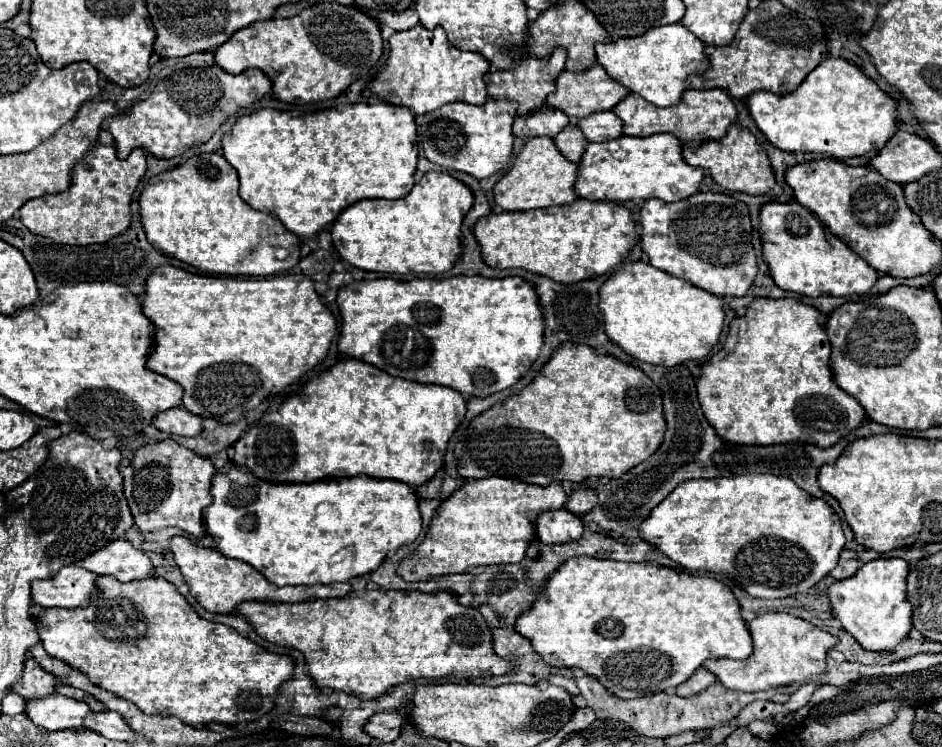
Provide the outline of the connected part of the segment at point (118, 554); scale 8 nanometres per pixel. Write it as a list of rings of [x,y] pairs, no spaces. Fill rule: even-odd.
[[[126,539],[112,541],[92,557],[86,557],[82,561],[82,567],[90,569],[96,575],[112,575],[118,581],[134,581],[154,575],[154,565],[148,555],[132,547]]]

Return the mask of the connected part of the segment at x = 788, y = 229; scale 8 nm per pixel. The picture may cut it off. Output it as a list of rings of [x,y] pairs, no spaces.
[[[766,203],[760,211],[760,233],[764,259],[780,289],[808,297],[846,297],[862,295],[878,281],[878,273],[864,259],[834,237],[810,209],[798,203]]]

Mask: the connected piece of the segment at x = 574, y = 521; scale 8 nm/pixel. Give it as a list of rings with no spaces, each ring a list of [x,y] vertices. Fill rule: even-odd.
[[[568,509],[546,511],[536,521],[536,535],[542,543],[558,545],[558,543],[572,543],[582,537],[584,523],[578,515],[570,513]]]

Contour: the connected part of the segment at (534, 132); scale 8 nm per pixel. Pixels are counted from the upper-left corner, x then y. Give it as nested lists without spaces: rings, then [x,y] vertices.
[[[538,109],[524,117],[516,117],[514,121],[514,135],[520,139],[532,139],[532,137],[556,137],[570,119],[558,111],[558,109]]]

